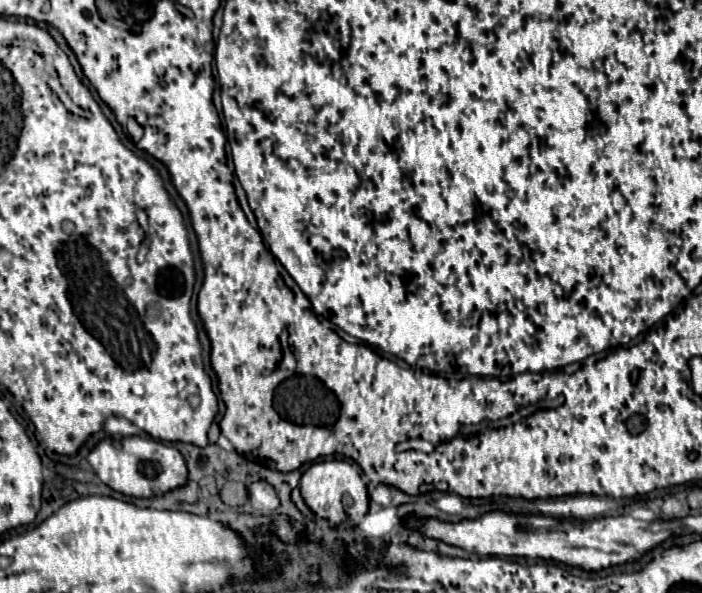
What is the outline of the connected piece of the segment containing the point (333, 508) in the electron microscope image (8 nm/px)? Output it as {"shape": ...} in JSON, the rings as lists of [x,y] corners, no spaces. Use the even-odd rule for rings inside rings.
{"shape":[[[322,460],[322,462],[314,462],[300,478],[300,490],[302,490],[302,498],[304,502],[310,506],[310,510],[316,516],[322,516],[330,522],[342,522],[346,518],[362,518],[368,512],[368,492],[366,492],[366,484],[360,478],[358,470],[346,462],[346,460]],[[342,494],[350,494],[354,498],[354,506],[352,508],[344,508],[342,506]]]}

